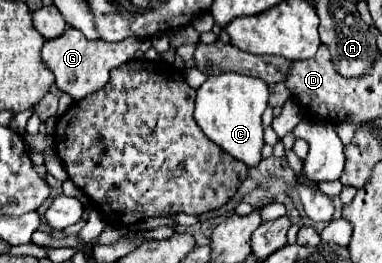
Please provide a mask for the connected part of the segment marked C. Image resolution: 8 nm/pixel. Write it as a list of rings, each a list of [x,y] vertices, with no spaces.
[[[219,74],[209,76],[197,90],[195,104],[195,122],[207,134],[211,142],[215,142],[225,154],[243,162],[245,166],[257,166],[263,156],[263,124],[261,114],[267,108],[267,84],[259,82],[259,78],[241,76],[241,74]]]

